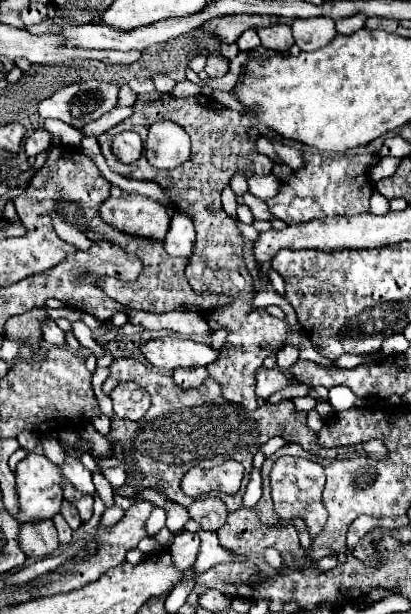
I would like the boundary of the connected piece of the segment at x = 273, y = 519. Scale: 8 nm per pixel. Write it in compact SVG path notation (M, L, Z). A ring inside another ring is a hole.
M263 485L263 497L259 499L257 513L259 513L259 519L261 519L263 523L269 523L269 525L279 523L279 517L277 517L277 513L273 511L273 503L271 503L271 491L269 491L269 485ZM267 493L269 493L269 497L267 497Z

